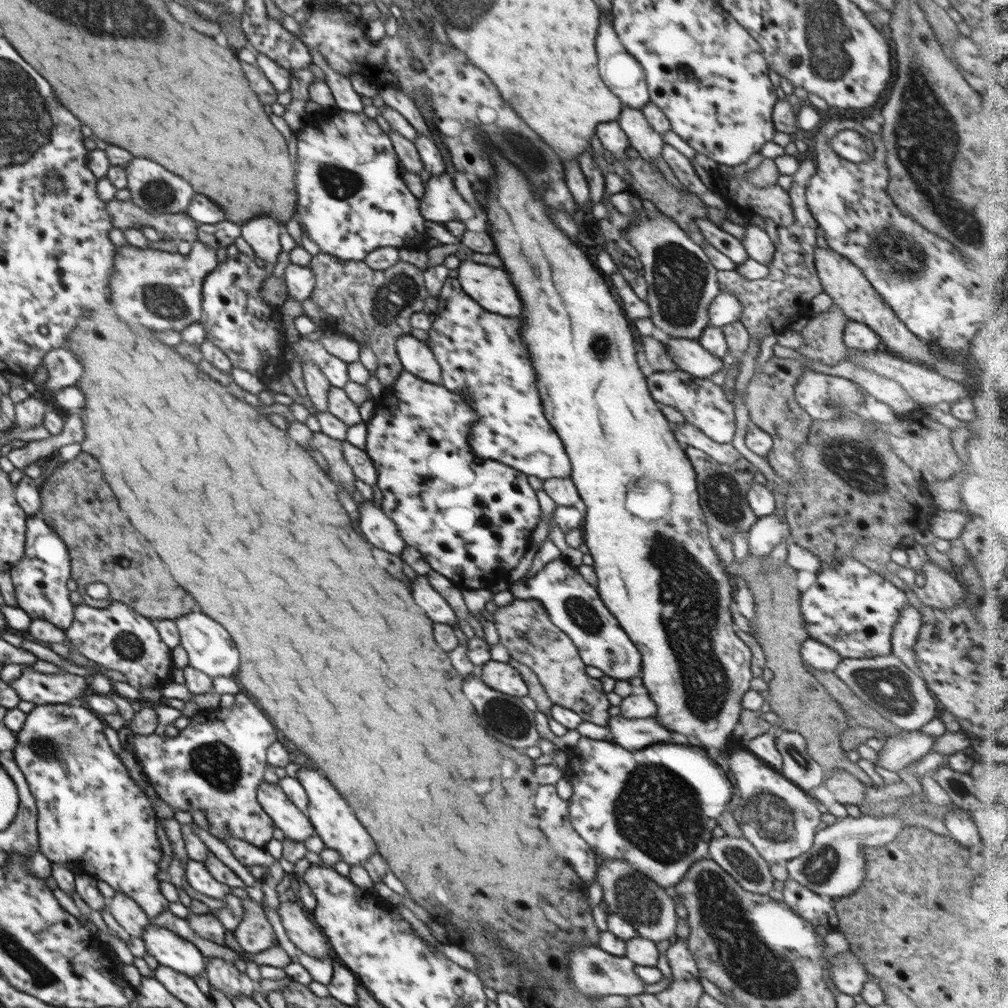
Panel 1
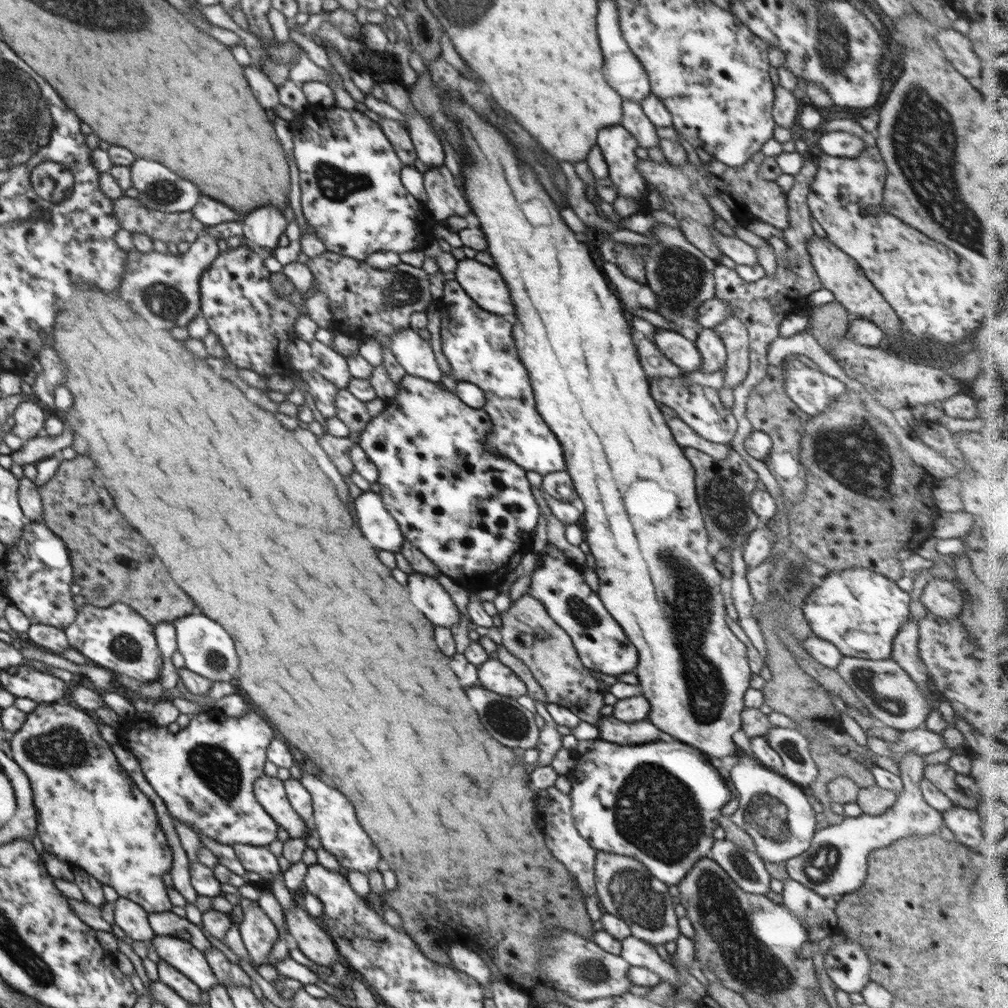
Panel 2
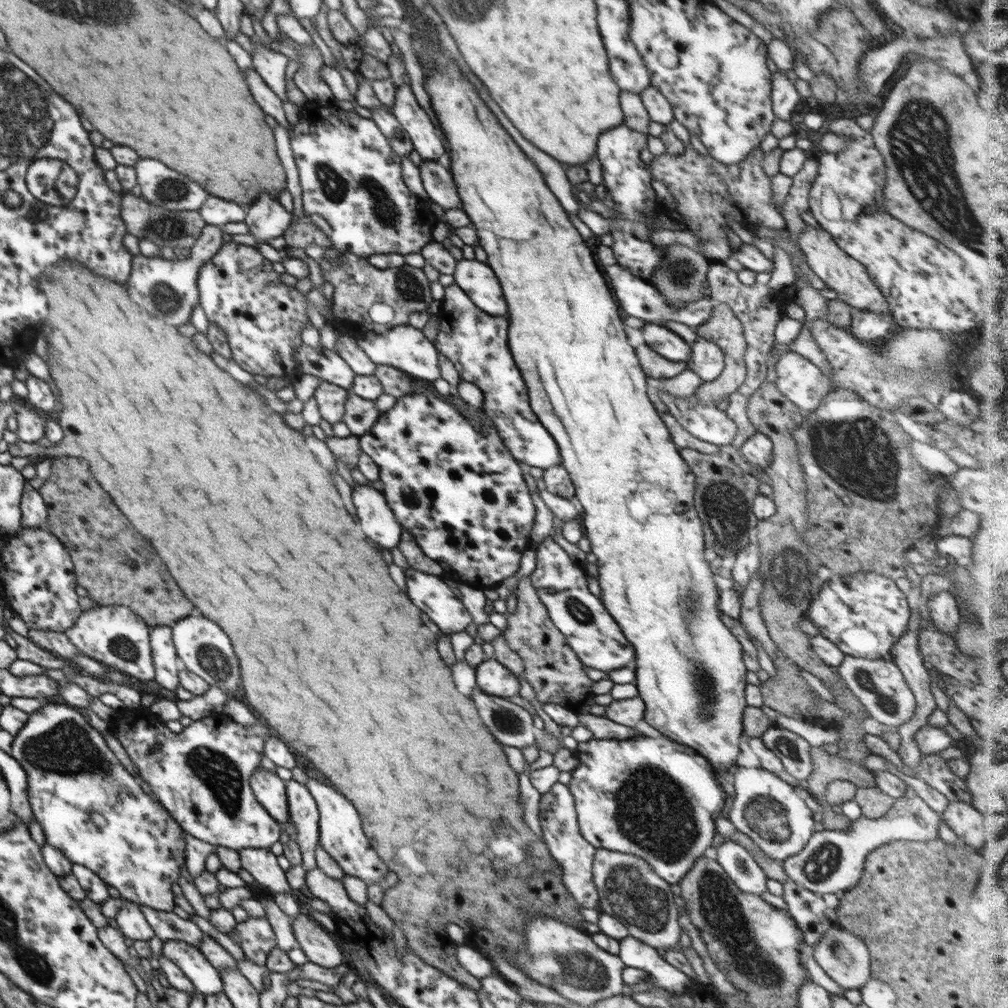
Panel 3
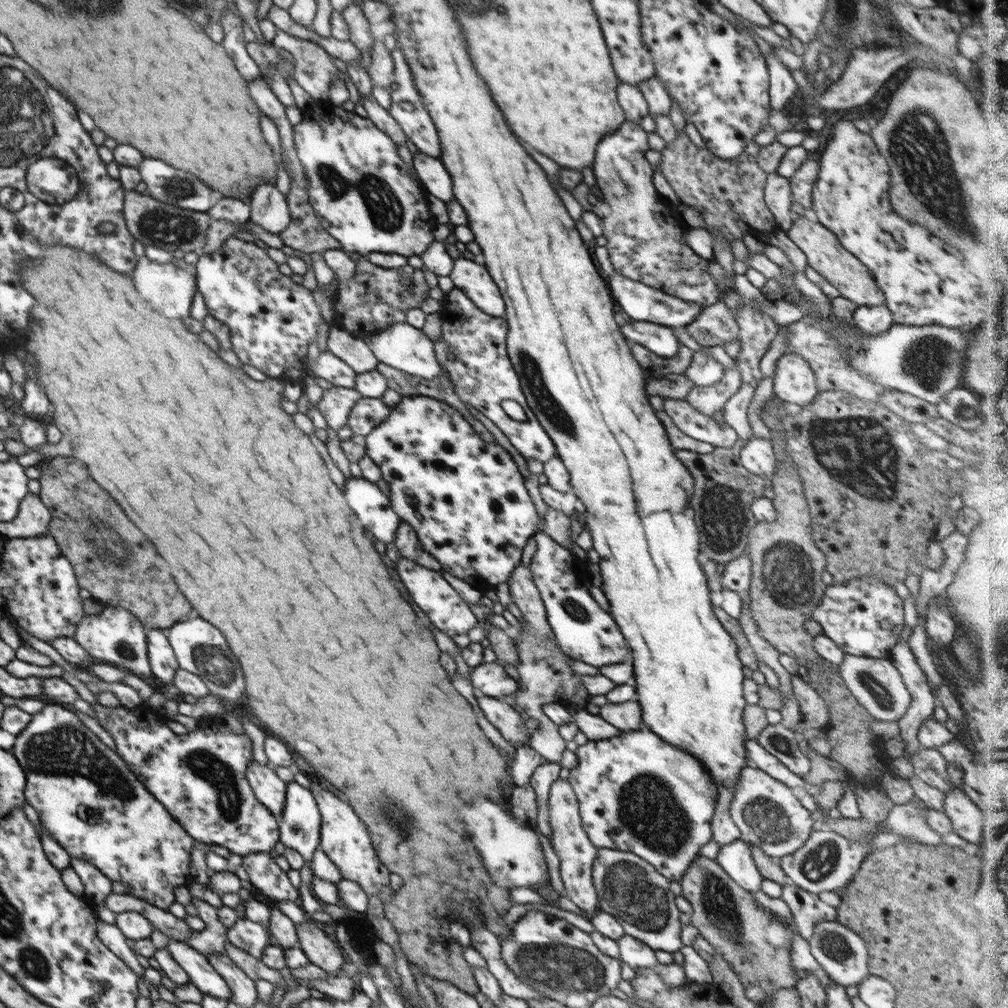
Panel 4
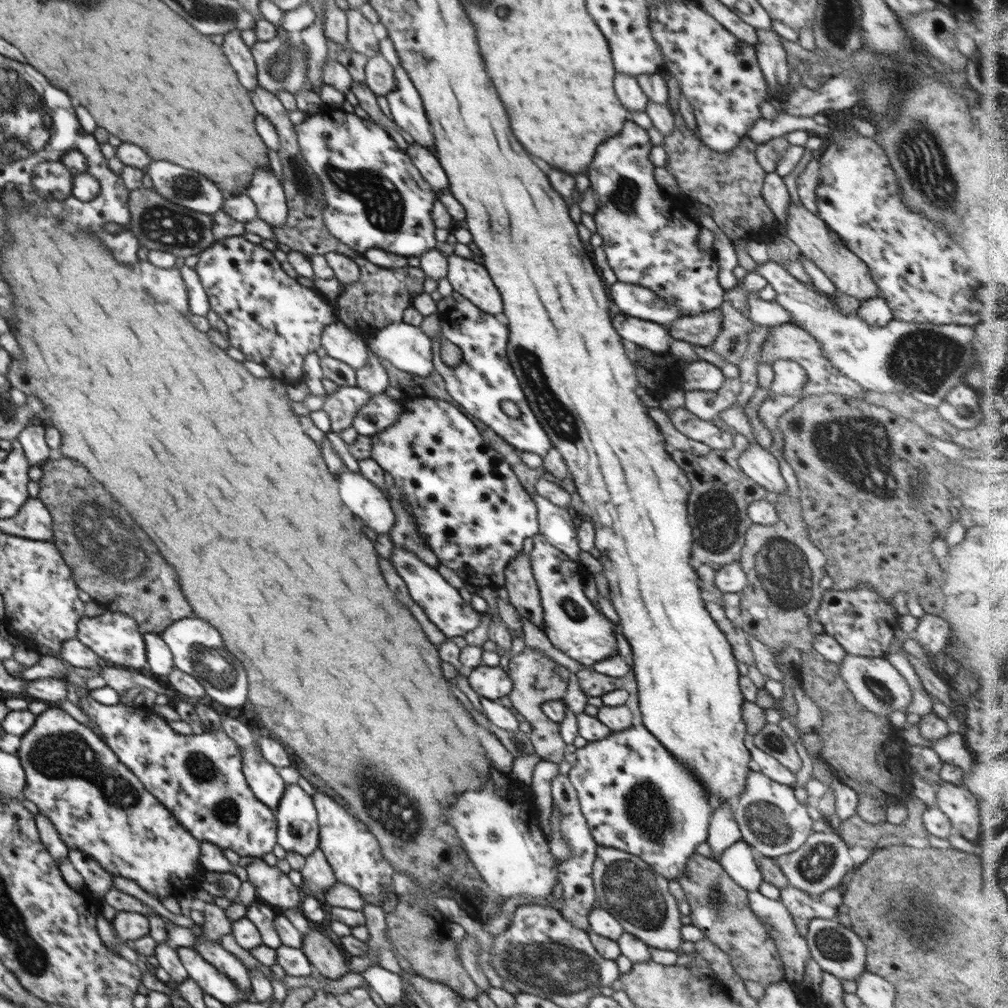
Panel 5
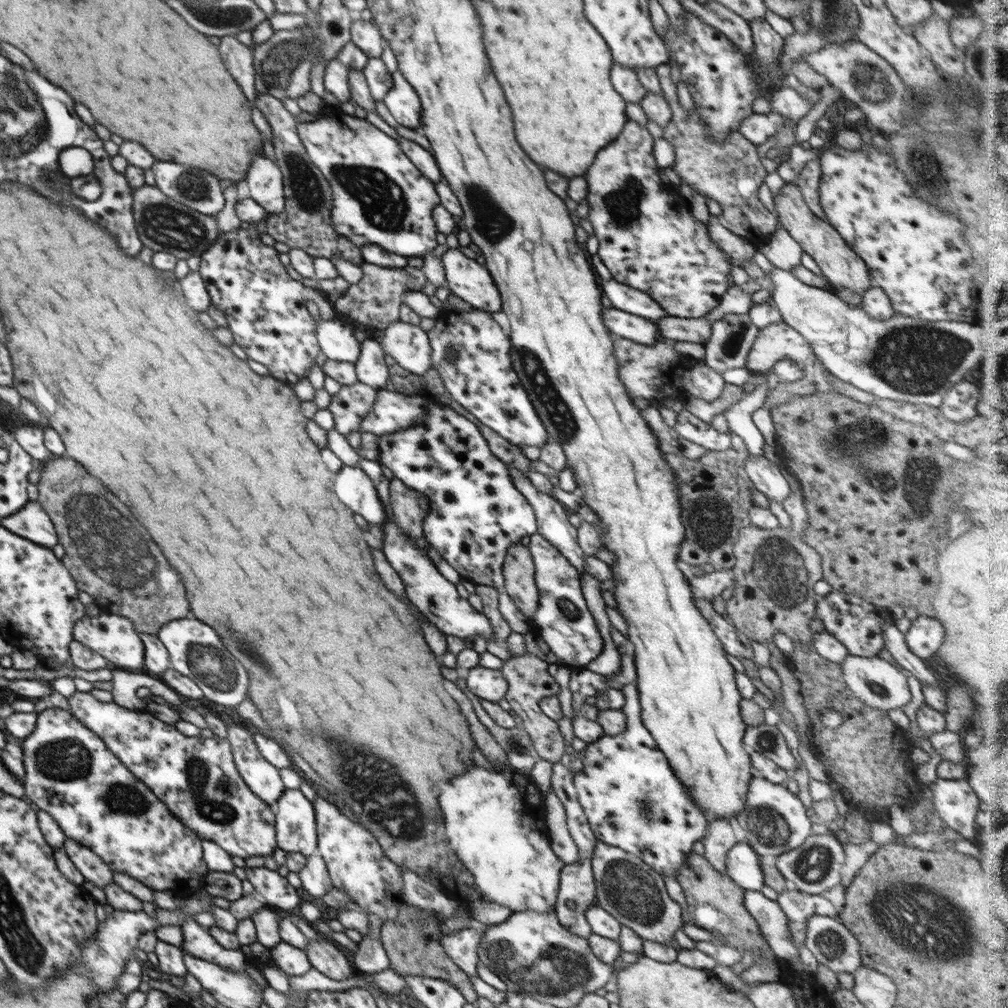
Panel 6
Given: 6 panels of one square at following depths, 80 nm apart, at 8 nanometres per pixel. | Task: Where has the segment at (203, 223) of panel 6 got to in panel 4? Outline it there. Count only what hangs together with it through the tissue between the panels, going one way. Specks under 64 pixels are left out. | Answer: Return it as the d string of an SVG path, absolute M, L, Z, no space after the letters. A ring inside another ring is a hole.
M135 190L126 191L123 213L127 229L136 240L144 246L157 246L171 253L175 250L198 252L206 242L206 230L211 221L207 212L170 206L152 198L146 192L142 194Z

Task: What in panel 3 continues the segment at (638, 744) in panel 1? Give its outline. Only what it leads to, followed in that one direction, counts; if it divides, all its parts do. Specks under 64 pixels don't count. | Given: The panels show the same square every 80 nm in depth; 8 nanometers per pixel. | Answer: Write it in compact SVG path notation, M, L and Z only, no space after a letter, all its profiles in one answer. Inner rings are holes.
M580 714L579 722L592 731L593 739L598 742L620 741L636 737L636 735L642 735L642 732L636 727L630 728L629 726L618 724L604 715Z

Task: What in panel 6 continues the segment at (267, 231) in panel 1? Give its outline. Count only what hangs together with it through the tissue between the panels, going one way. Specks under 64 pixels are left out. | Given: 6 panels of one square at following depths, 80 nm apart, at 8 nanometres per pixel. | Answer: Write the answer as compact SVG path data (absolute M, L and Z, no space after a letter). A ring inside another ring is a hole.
M264 154L254 156L245 180L248 182L250 198L261 204L268 215L283 212L285 207L283 174L277 163L266 158Z

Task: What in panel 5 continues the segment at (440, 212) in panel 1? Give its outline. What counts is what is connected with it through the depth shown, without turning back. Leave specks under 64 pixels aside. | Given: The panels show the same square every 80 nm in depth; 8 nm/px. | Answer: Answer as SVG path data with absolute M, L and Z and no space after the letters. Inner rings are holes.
M414 142L406 148L406 154L411 158L414 166L420 171L422 178L429 182L432 190L438 194L449 190L449 180L444 172L439 158L429 149Z

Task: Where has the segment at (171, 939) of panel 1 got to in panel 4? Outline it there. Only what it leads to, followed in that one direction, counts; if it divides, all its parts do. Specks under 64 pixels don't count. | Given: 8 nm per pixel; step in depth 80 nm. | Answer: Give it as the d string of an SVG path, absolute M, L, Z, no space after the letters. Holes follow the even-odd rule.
M183 941L170 942L166 948L172 958L185 970L189 982L200 992L230 1001L230 989L226 981L216 972L206 955Z

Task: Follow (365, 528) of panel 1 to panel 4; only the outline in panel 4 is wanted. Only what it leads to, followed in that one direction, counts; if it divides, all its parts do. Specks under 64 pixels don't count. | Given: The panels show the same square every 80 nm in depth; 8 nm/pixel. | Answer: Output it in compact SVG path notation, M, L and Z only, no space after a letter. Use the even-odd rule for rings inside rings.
M354 476L346 479L348 506L362 520L362 526L372 532L380 542L392 543L396 539L400 517L392 510L389 496L378 489L376 483Z

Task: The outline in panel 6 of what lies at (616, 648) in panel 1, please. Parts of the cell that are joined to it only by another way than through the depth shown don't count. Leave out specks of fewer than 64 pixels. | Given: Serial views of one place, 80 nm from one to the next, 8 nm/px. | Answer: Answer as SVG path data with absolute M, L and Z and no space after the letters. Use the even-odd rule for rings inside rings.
M537 532L532 534L529 552L535 566L535 583L539 590L539 607L534 616L528 618L530 629L548 644L550 650L560 658L562 664L572 668L585 668L598 658L604 650L604 641L585 601L581 576L554 546Z

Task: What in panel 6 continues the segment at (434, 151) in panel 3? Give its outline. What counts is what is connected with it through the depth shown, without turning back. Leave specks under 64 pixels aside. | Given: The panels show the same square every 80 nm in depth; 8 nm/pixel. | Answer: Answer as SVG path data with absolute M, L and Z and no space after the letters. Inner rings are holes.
M397 69L391 75L393 87L386 93L383 101L398 124L422 132L422 109L418 93L400 70Z

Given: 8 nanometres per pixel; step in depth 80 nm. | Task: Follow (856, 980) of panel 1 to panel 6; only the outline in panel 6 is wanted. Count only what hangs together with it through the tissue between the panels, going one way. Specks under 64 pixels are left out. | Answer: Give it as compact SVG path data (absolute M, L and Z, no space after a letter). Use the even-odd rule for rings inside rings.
M811 916L803 945L819 964L837 973L854 974L863 964L859 940L837 916Z

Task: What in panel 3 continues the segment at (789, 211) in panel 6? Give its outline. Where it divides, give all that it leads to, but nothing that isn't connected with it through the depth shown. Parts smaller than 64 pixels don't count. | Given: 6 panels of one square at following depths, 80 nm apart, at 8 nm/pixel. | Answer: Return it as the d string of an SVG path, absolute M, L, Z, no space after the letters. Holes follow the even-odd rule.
M807 225L804 231L799 234L797 244L805 254L807 266L824 281L827 289L832 289L838 295L837 299L842 300L846 305L854 308L854 311L868 311L878 315L890 315L890 306L886 298L874 281L870 279L863 264L846 254L832 238L829 232L824 229L816 229Z

